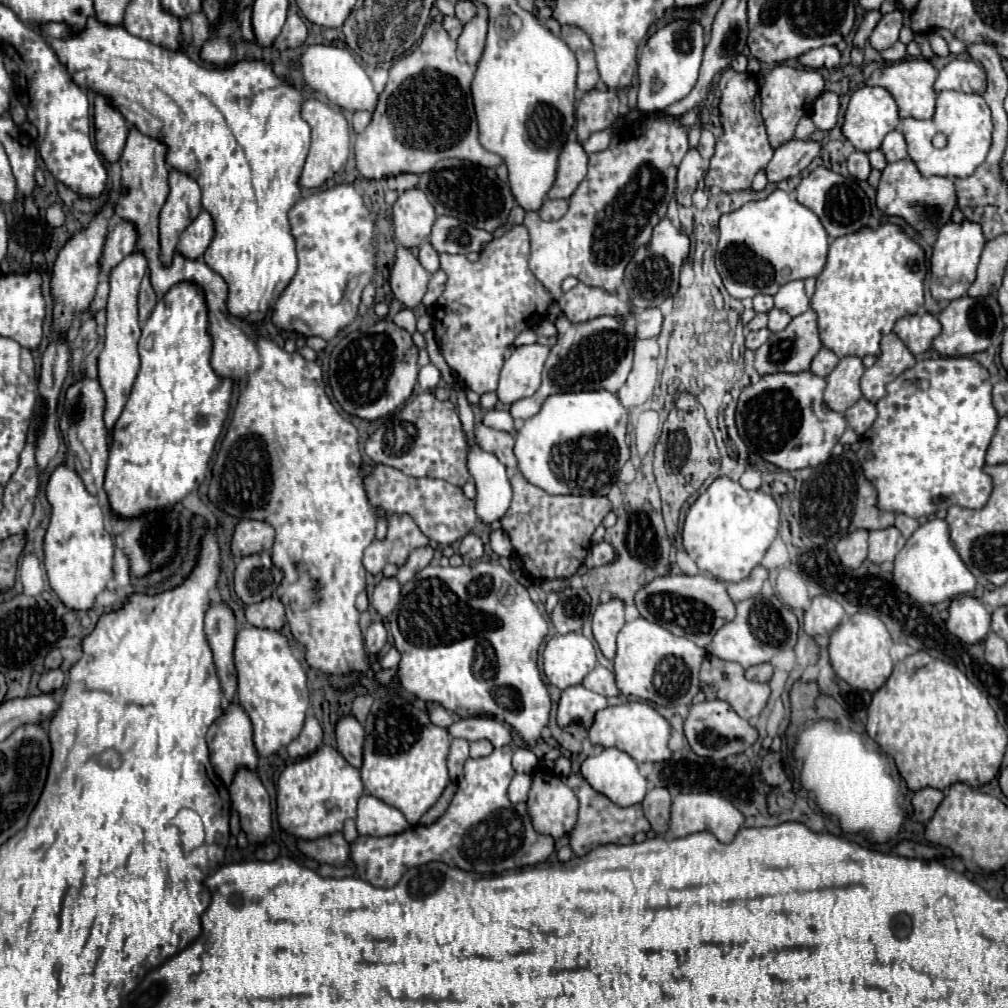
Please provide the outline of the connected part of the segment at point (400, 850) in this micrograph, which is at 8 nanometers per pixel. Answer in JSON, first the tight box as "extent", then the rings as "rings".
{"extent":[350,747,554,887],"rings":[[[510,747],[494,749],[482,759],[468,759],[462,779],[458,779],[458,789],[438,821],[410,827],[398,835],[358,837],[350,843],[350,859],[356,865],[358,877],[374,887],[394,887],[410,867],[430,861],[450,863],[450,867],[476,873],[502,873],[506,869],[546,861],[554,851],[554,839],[534,831],[526,803],[510,803],[508,785],[514,773]]]}

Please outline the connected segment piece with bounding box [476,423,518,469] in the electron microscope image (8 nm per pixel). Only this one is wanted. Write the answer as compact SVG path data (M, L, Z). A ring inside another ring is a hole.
M476 425L476 439L478 439L478 445L488 451L488 453L494 453L508 469L516 469L518 467L518 461L514 457L514 437L512 433L506 433L506 431L496 431L496 429L490 429L486 425Z

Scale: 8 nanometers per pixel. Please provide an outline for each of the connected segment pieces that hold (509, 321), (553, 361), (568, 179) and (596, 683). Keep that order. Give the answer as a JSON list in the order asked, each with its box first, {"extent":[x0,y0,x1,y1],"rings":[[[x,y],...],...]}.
[{"extent":[434,225,552,395],"rings":[[[514,225],[502,237],[494,237],[480,251],[476,263],[470,263],[464,255],[440,255],[440,265],[448,281],[434,305],[436,341],[460,387],[478,395],[496,391],[502,353],[518,333],[544,319],[546,307],[552,301],[550,293],[528,269],[528,249],[526,227]]]},{"extent":[510,315,634,419],"rings":[[[564,315],[556,321],[558,327],[558,343],[552,347],[550,357],[546,359],[542,385],[532,397],[520,399],[510,405],[510,415],[518,419],[528,419],[536,415],[546,401],[546,397],[556,393],[578,393],[578,391],[610,391],[618,393],[620,387],[626,383],[626,377],[632,369],[634,359],[634,341],[624,331],[622,323],[610,317],[592,319],[590,323],[570,323]]]},{"extent":[548,141,588,199],"rings":[[[578,141],[566,143],[558,159],[558,177],[548,193],[548,199],[570,199],[570,195],[586,177],[586,167],[588,153],[584,151],[584,147]]]},{"extent":[582,665,620,697],"rings":[[[598,665],[594,671],[590,671],[590,673],[584,677],[582,685],[584,685],[586,689],[594,691],[594,693],[604,695],[604,697],[620,695],[620,691],[618,691],[618,687],[616,687],[616,681],[614,681],[614,675],[612,675],[606,667],[602,667],[602,665]]]}]

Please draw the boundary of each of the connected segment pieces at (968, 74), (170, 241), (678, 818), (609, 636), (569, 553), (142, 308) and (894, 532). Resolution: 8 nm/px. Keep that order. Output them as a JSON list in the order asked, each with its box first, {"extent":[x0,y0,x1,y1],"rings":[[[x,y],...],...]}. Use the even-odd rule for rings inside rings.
[{"extent":[934,59,988,93],"rings":[[[952,59],[946,67],[940,69],[934,89],[936,91],[954,89],[962,93],[984,93],[986,83],[988,83],[986,71],[980,63],[972,59]]]},{"extent":[160,169,202,263],"rings":[[[170,169],[170,193],[160,211],[160,259],[170,263],[180,233],[202,211],[198,183],[178,169]]]},{"extent":[670,793,744,843],"rings":[[[688,793],[688,795],[678,795],[672,803],[672,817],[670,817],[670,831],[674,837],[682,835],[692,835],[698,831],[710,831],[716,835],[720,843],[730,843],[738,829],[744,823],[744,815],[728,801],[722,799],[720,795],[710,795],[710,793]]]},{"extent":[592,599,624,659],"rings":[[[610,599],[598,605],[592,619],[592,633],[600,645],[606,659],[616,657],[616,635],[624,625],[624,603],[620,599]]]},{"extent":[500,471,610,579],"rings":[[[518,471],[512,475],[510,483],[514,495],[500,523],[524,563],[524,573],[534,579],[570,579],[588,555],[594,529],[610,511],[608,497],[548,495],[544,489],[528,483]]]},{"extent":[138,277,158,323],"rings":[[[144,277],[142,285],[140,285],[140,297],[138,297],[138,311],[140,311],[138,319],[140,319],[140,323],[144,323],[150,317],[156,303],[158,303],[158,299],[156,299],[156,293],[154,293],[154,289],[150,285],[150,279]]]},{"extent":[868,527,906,565],"rings":[[[896,527],[870,531],[868,559],[878,565],[884,561],[892,561],[896,557],[896,553],[904,547],[904,543],[906,543],[906,537]]]}]

